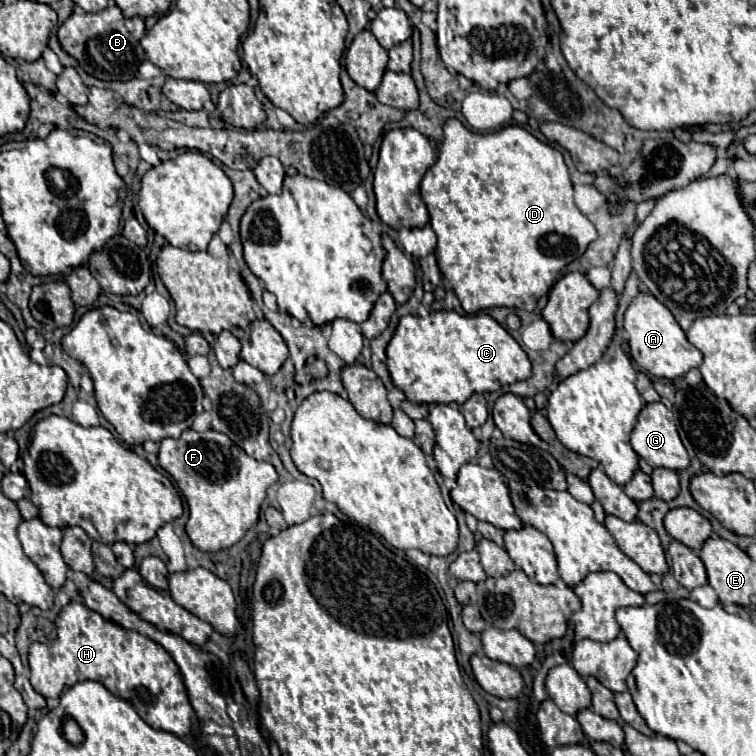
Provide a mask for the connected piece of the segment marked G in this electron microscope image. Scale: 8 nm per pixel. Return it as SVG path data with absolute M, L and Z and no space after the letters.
M653 402L653 404L645 404L645 408L639 412L639 418L637 418L637 424L633 428L633 434L631 434L631 446L633 450L653 468L669 468L669 470L675 470L675 472L681 472L689 466L689 454L677 434L677 426L673 422L673 414L671 410L661 404L661 402Z

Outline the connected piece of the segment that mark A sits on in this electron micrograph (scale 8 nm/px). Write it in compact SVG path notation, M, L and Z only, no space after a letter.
M637 294L631 300L623 316L623 328L627 332L629 350L635 364L657 378L681 378L689 368L697 368L703 362L701 352L685 338L685 332L673 314L653 294Z

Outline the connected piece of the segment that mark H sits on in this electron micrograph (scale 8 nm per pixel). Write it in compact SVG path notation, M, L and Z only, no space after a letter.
M79 600L69 602L55 624L57 640L51 646L35 642L28 651L29 680L41 696L57 698L65 686L73 686L81 680L97 680L111 694L131 702L151 728L175 736L185 736L191 730L193 708L187 698L181 670L161 644L105 620Z

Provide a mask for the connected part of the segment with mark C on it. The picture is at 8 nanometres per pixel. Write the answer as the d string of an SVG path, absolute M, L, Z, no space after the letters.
M453 310L431 312L427 318L403 316L387 346L387 370L391 382L413 404L463 404L473 392L493 392L531 376L531 362L513 336L491 316L459 316Z

